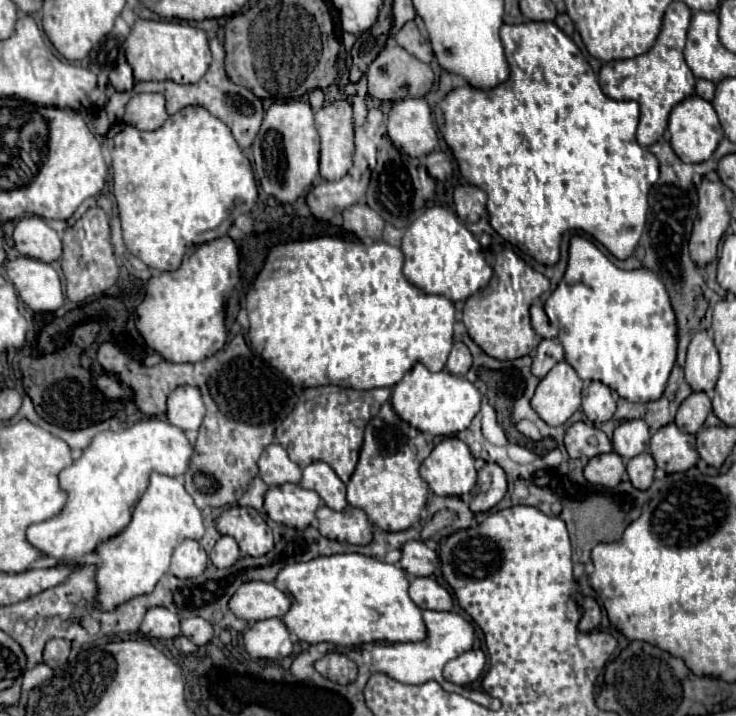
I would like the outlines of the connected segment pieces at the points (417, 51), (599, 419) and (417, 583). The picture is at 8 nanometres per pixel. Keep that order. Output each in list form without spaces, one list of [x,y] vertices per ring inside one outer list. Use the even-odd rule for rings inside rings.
[[[415,21],[405,23],[403,29],[399,29],[399,31],[395,33],[395,43],[401,45],[407,53],[411,53],[413,57],[417,57],[417,59],[423,61],[423,63],[431,63],[431,59],[433,59],[433,51],[431,51],[431,47],[423,41],[423,37],[421,37],[421,33],[419,33]]]
[[[591,381],[583,393],[583,413],[593,423],[605,423],[615,413],[615,399],[611,389],[601,381]]]
[[[433,577],[413,579],[409,587],[409,595],[421,609],[433,609],[433,611],[451,611],[453,609],[451,593],[443,585],[439,585]]]

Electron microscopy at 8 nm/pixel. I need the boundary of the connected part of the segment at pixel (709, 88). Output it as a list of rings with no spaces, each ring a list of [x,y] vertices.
[[[699,79],[697,81],[695,95],[699,95],[705,101],[711,101],[713,99],[713,93],[715,93],[715,83],[713,81],[707,81],[707,79]]]

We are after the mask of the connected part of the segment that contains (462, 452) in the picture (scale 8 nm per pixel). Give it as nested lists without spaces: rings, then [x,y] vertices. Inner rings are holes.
[[[445,437],[439,441],[431,455],[421,465],[421,477],[429,483],[435,495],[465,495],[477,483],[477,471],[473,467],[473,455],[469,447],[457,437]]]

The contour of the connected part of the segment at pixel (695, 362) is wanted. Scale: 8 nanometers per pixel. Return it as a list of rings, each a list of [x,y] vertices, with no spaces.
[[[697,331],[687,349],[685,381],[693,391],[711,393],[719,377],[719,357],[713,339],[707,331]]]

